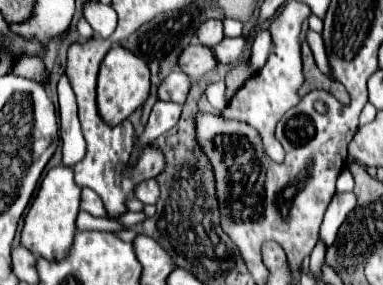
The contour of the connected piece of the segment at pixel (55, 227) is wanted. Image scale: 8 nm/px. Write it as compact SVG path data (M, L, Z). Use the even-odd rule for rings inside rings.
M69 167L49 169L25 215L21 245L27 247L35 257L45 257L49 261L63 261L69 255L77 233L75 221L79 213L79 193L81 187L73 181L73 169Z

